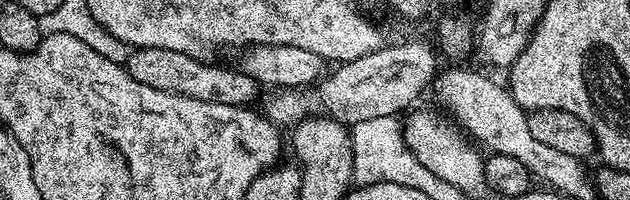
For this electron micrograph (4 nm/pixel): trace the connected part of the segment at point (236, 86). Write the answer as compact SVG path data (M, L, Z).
M162 47L133 48L128 54L126 68L135 81L146 83L146 87L177 93L190 99L202 99L206 103L251 106L252 100L262 92L260 82L252 78L251 72L227 69L224 65L207 65L192 53L170 51Z

